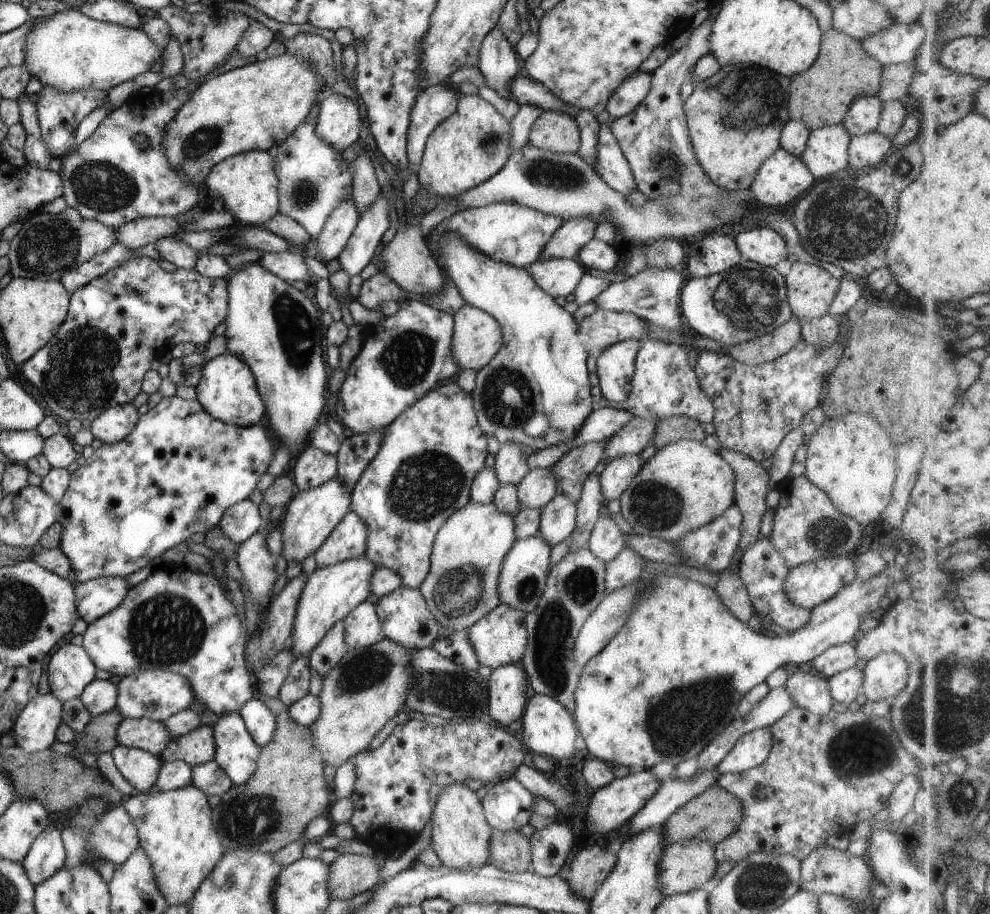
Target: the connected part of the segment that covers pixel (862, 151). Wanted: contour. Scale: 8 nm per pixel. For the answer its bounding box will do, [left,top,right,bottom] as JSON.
[848,131,894,170]

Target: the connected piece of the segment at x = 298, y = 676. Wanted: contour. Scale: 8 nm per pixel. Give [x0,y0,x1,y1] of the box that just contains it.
[279,656,310,707]

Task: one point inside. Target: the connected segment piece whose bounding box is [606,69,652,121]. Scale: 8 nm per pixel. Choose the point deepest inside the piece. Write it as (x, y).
(633, 90)

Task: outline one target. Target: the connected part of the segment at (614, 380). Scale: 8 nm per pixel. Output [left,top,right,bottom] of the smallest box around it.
[597,338,645,402]

